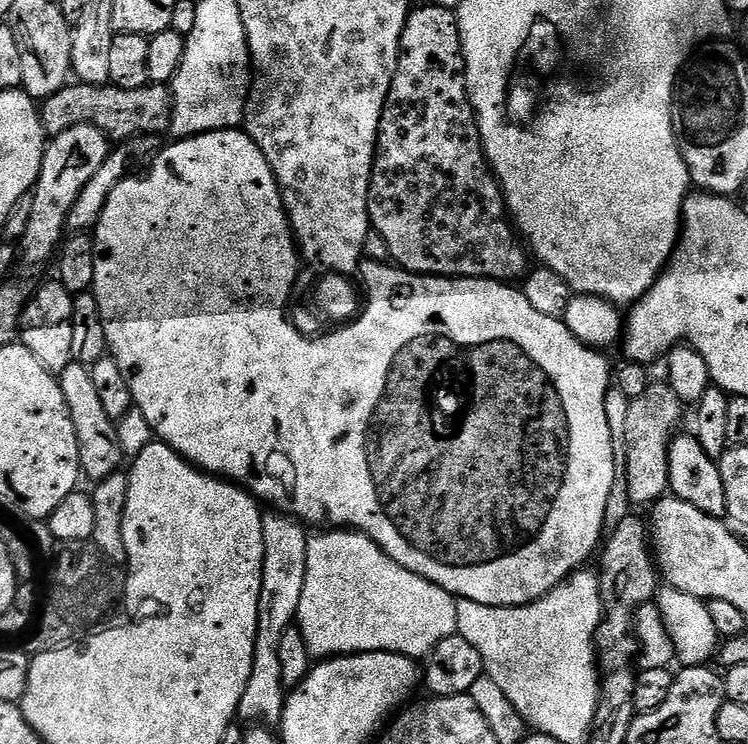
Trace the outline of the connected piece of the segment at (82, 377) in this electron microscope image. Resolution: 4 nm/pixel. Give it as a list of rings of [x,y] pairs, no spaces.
[[[73,362],[66,370],[58,373],[62,398],[66,398],[66,406],[70,410],[70,422],[74,422],[74,434],[78,434],[78,454],[80,455],[80,471],[89,481],[95,482],[110,474],[121,471],[124,452],[120,449],[120,436],[116,433],[117,421],[112,420],[102,407],[90,378],[90,371],[85,365]]]

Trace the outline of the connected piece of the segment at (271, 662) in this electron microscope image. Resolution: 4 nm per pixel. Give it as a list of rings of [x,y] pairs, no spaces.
[[[272,510],[267,513],[262,522],[262,594],[258,598],[258,634],[254,646],[254,666],[250,670],[250,682],[246,682],[246,691],[242,693],[239,719],[248,726],[276,726],[284,716],[284,701],[286,699],[286,685],[282,678],[282,666],[278,663],[278,641],[282,634],[293,627],[298,602],[302,602],[302,586],[306,582],[306,546],[310,539],[305,525],[299,520],[279,511]]]

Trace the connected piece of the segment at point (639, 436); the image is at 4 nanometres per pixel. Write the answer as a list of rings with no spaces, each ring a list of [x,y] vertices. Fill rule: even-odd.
[[[649,383],[642,398],[627,401],[624,412],[624,444],[622,440],[622,484],[628,487],[628,500],[632,504],[651,506],[663,500],[669,491],[668,451],[673,436],[677,435],[680,415],[685,405],[670,390],[667,383]]]

